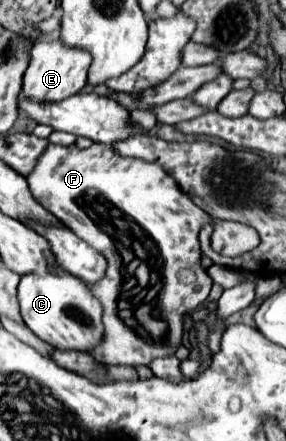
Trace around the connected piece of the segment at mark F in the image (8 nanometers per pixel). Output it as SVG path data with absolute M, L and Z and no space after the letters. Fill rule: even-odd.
M49 144L45 152L37 158L35 168L27 176L29 190L33 198L51 212L59 222L69 226L79 238L83 238L87 244L91 244L95 250L99 250L107 258L107 272L101 280L95 284L89 284L91 294L101 302L103 306L103 340L91 350L89 354L103 364L127 364L127 366L139 366L149 364L153 358L161 356L173 356L177 346L181 344L183 336L183 316L197 308L211 290L211 278L201 268L201 250L199 250L199 232L203 224L213 226L213 250L223 256L239 256L247 250L255 248L259 244L259 236L249 226L243 226L239 222L225 222L217 220L213 222L213 216L205 214L199 206L193 204L175 184L175 180L161 170L155 164L133 160L133 158L119 158L109 144L93 144L91 148L79 150L77 146L57 146ZM145 254L149 254L149 276L157 276L157 286L147 284L147 280L139 280L137 274L129 272L129 264L141 258L145 262ZM141 316L151 324L151 320L163 322L167 328L151 336L141 326Z

